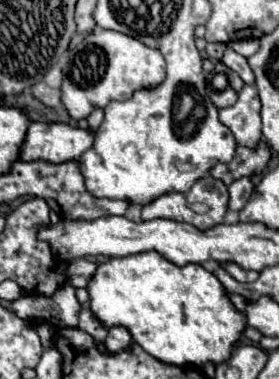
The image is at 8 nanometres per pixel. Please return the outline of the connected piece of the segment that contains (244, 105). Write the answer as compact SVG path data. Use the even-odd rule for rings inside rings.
M245 84L239 92L239 100L235 106L219 110L219 120L233 132L241 146L255 148L261 140L261 102L257 96L257 88Z

